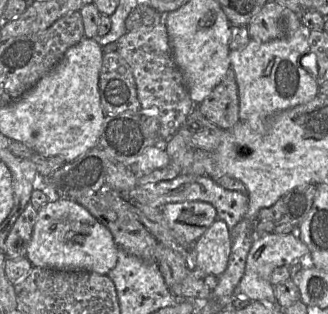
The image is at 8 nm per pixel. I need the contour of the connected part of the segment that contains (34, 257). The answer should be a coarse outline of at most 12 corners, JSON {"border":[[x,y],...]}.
{"border":[[75,200],[37,211],[35,267],[107,275],[110,230]]}

